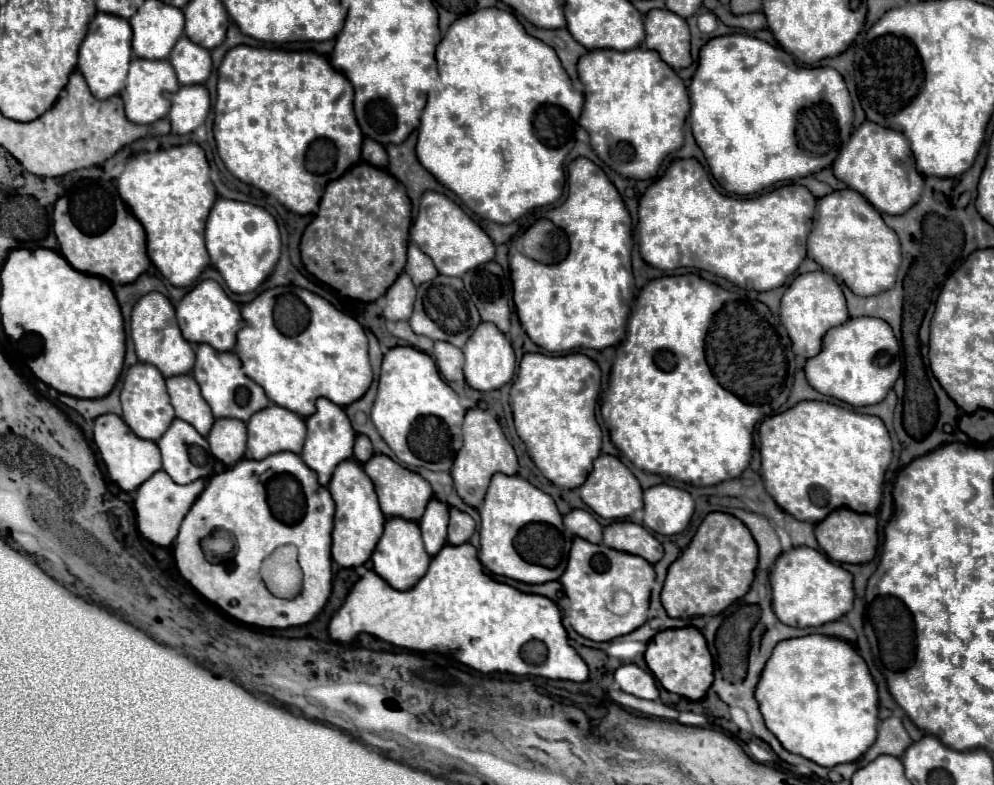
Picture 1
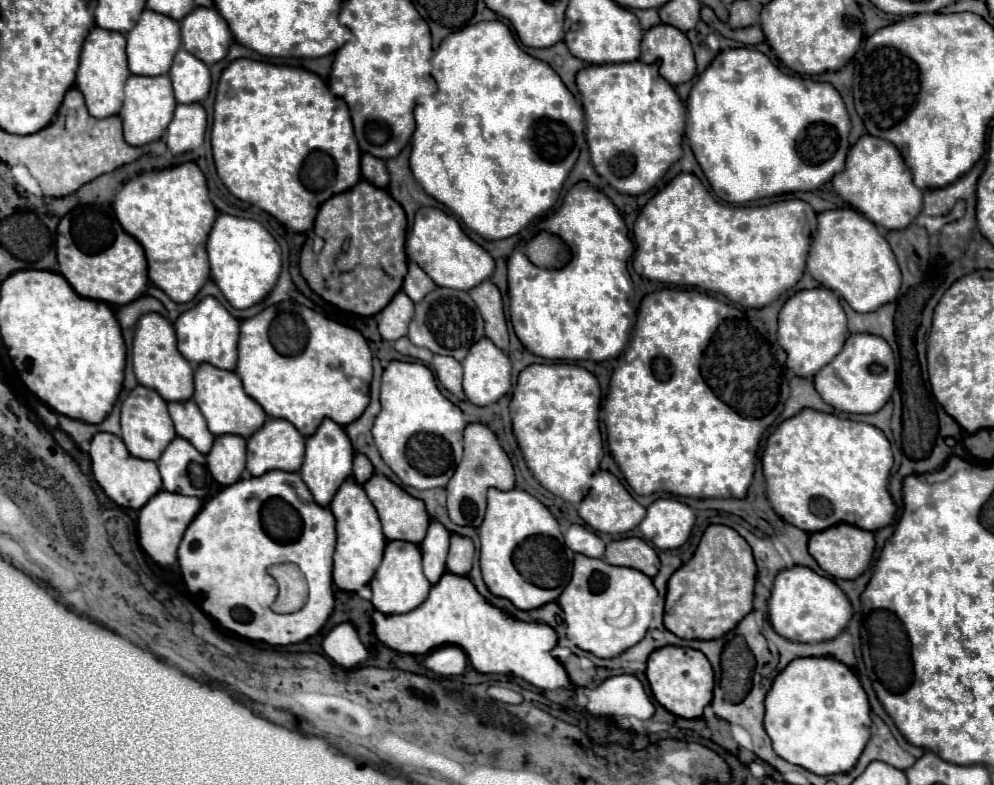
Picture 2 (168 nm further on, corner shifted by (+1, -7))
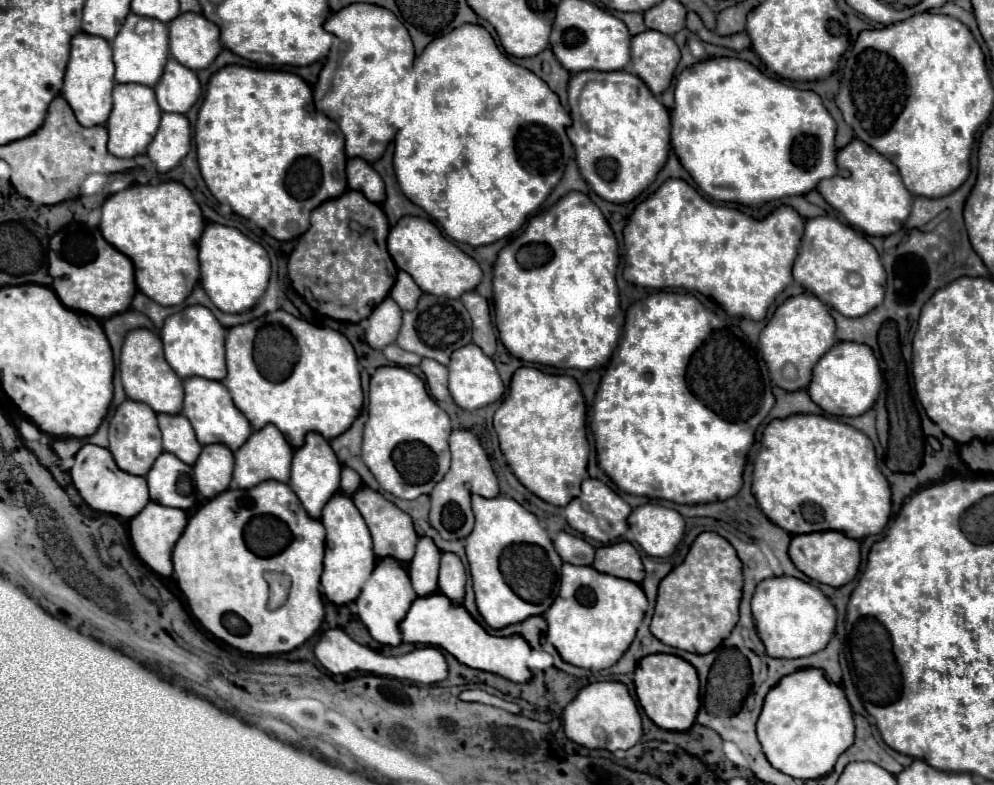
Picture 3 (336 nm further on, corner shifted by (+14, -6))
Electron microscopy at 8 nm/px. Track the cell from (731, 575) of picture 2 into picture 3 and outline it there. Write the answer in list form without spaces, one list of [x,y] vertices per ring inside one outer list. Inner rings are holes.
[[[702,532],[686,560],[674,568],[658,588],[656,612],[650,624],[652,634],[680,650],[708,654],[720,646],[738,622],[738,604],[742,598],[742,562],[728,540],[714,532]]]

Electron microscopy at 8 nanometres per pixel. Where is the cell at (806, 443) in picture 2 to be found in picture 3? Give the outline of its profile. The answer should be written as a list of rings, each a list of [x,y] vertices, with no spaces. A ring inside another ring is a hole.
[[[794,414],[764,428],[752,494],[762,512],[790,534],[836,530],[862,540],[880,534],[892,512],[890,486],[878,468],[870,438],[844,422],[816,414]]]

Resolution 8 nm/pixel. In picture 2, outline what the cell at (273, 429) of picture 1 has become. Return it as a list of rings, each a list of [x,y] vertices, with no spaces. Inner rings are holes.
[[[267,419],[265,425],[247,439],[247,471],[255,477],[271,469],[299,471],[303,455],[305,455],[305,437],[287,419]]]

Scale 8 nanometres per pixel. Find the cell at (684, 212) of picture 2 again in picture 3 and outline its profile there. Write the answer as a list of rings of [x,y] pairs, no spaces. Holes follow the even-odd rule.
[[[670,178],[648,200],[636,206],[624,228],[624,280],[644,288],[696,290],[718,302],[728,316],[740,316],[758,322],[766,318],[770,304],[792,282],[792,264],[796,260],[802,234],[804,220],[790,206],[776,208],[764,220],[754,220],[736,208],[716,206],[702,198],[688,182]]]

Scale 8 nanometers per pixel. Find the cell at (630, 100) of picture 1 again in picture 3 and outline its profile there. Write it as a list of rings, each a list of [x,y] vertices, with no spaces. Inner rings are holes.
[[[578,72],[568,82],[568,109],[572,126],[568,138],[576,152],[576,164],[582,178],[604,200],[624,204],[638,198],[664,166],[670,150],[670,114],[662,102],[648,90],[648,86],[634,74],[618,72]]]

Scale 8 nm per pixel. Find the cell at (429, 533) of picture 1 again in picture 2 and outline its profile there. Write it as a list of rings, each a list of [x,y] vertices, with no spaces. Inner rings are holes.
[[[431,521],[425,539],[419,543],[423,553],[423,573],[431,583],[437,583],[439,577],[445,573],[445,559],[449,549],[449,531],[439,523]]]

